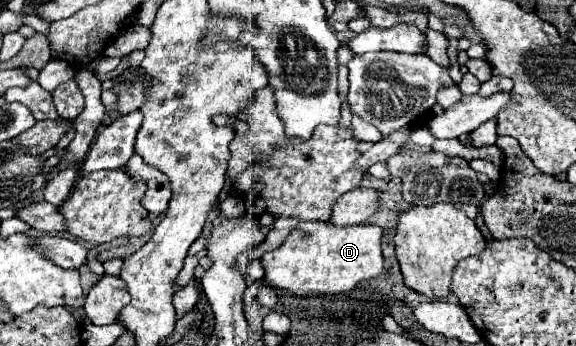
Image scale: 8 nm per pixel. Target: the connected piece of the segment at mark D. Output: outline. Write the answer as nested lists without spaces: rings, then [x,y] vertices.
[[[306,220],[300,222],[276,250],[262,256],[262,266],[266,272],[264,280],[272,286],[286,288],[296,296],[306,296],[310,292],[350,292],[362,280],[378,278],[382,274],[384,256],[380,244],[382,228],[374,224],[336,226],[332,222]]]

